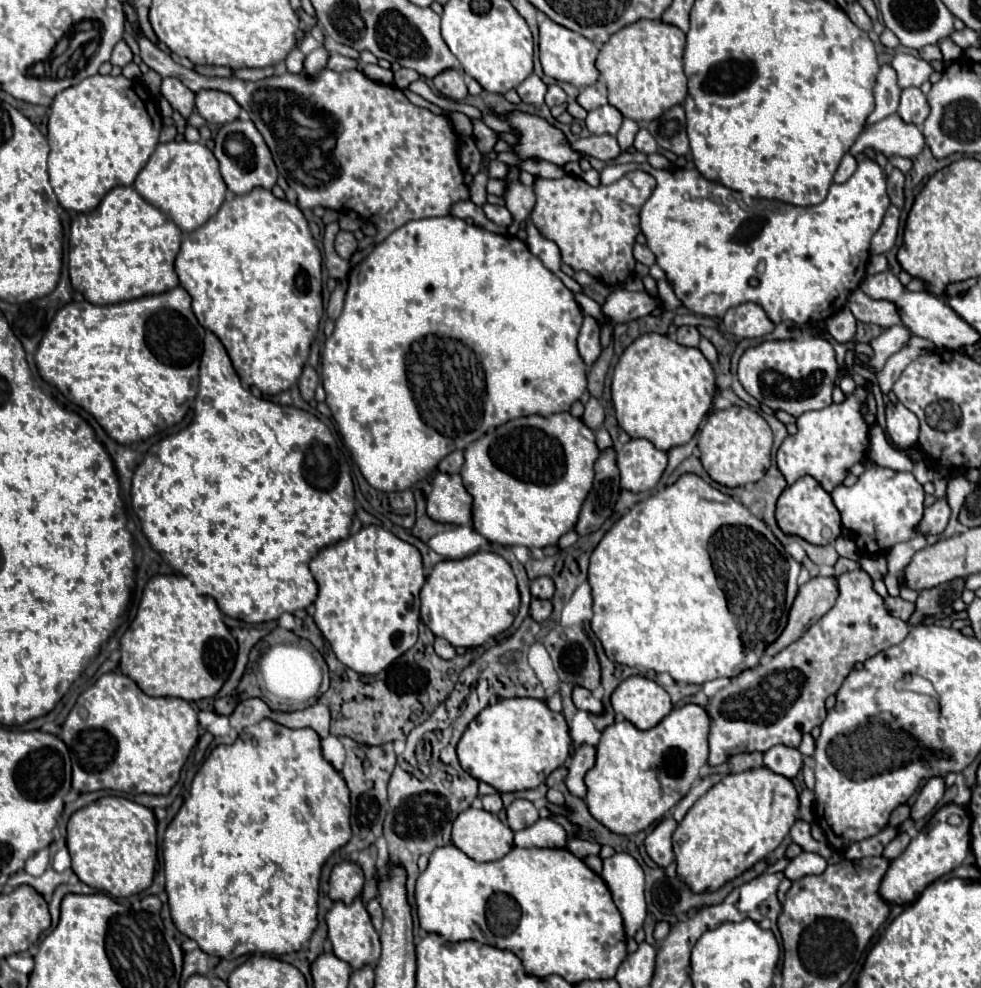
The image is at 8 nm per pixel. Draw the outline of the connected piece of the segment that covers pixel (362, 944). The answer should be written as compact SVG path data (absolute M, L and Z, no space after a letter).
M356 898L352 904L334 902L332 910L326 914L326 924L328 924L328 940L332 944L334 956L350 964L352 970L358 970L362 966L376 966L380 958L380 938L360 898Z

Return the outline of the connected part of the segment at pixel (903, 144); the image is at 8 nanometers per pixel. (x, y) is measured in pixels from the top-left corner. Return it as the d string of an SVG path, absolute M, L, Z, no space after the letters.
M892 114L874 126L862 130L850 148L852 156L862 154L866 148L882 152L884 156L912 158L924 150L924 134L918 126L906 126L898 114Z

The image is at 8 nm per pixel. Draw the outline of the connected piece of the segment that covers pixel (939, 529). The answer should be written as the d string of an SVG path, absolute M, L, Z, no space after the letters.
M942 496L942 498L936 498L932 506L924 508L924 516L918 522L916 530L922 536L938 536L946 530L948 520L950 520L950 506L946 502L946 496Z

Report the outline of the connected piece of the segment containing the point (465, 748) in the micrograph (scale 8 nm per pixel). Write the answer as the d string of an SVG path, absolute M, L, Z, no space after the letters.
M510 698L510 700L498 700L496 704L486 706L466 728L462 734L456 754L460 760L460 766L476 780L486 782L494 786L498 792L520 792L540 786L550 772L554 772L558 766L564 764L564 760L570 754L570 734L568 724L562 714L552 712L546 702L536 698Z

